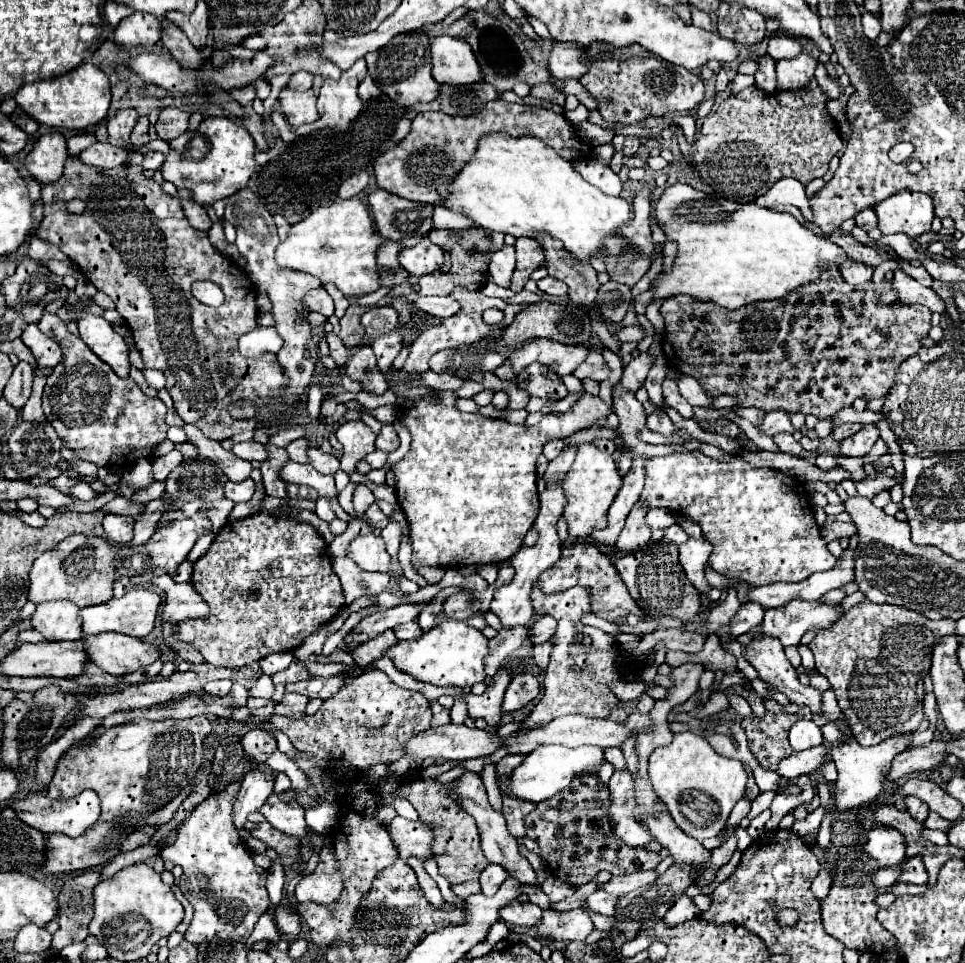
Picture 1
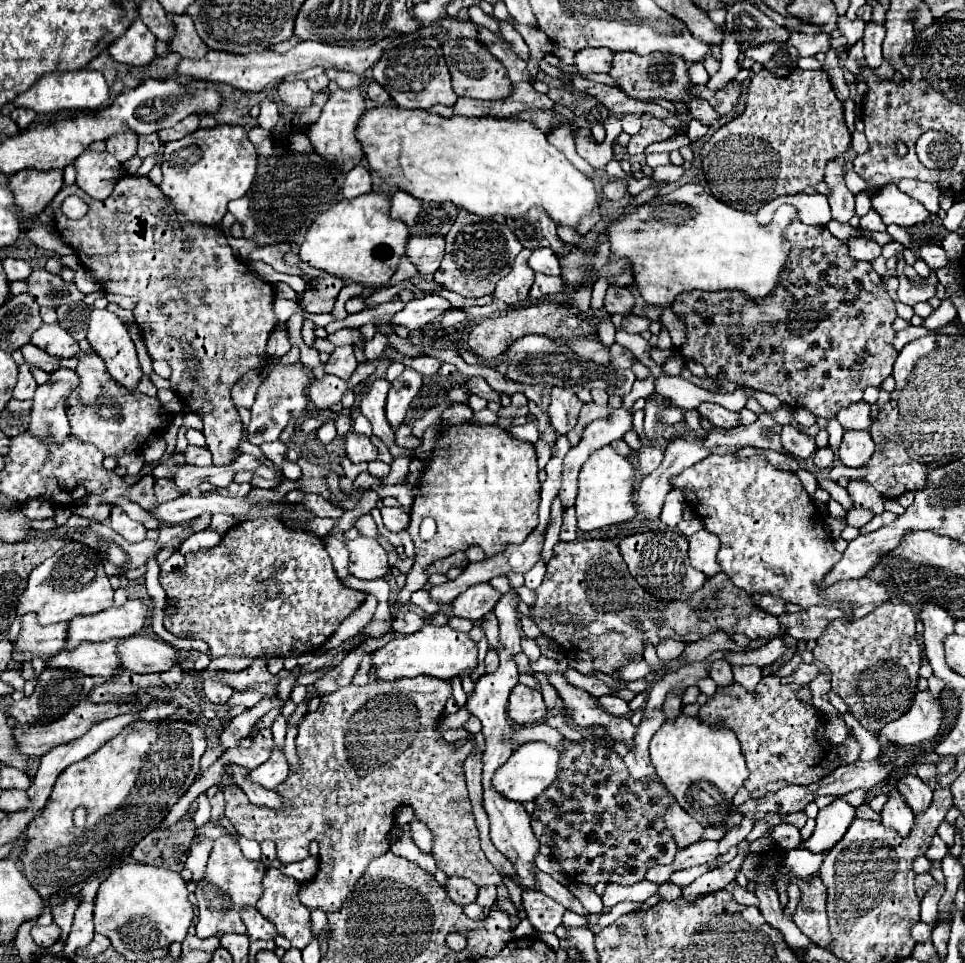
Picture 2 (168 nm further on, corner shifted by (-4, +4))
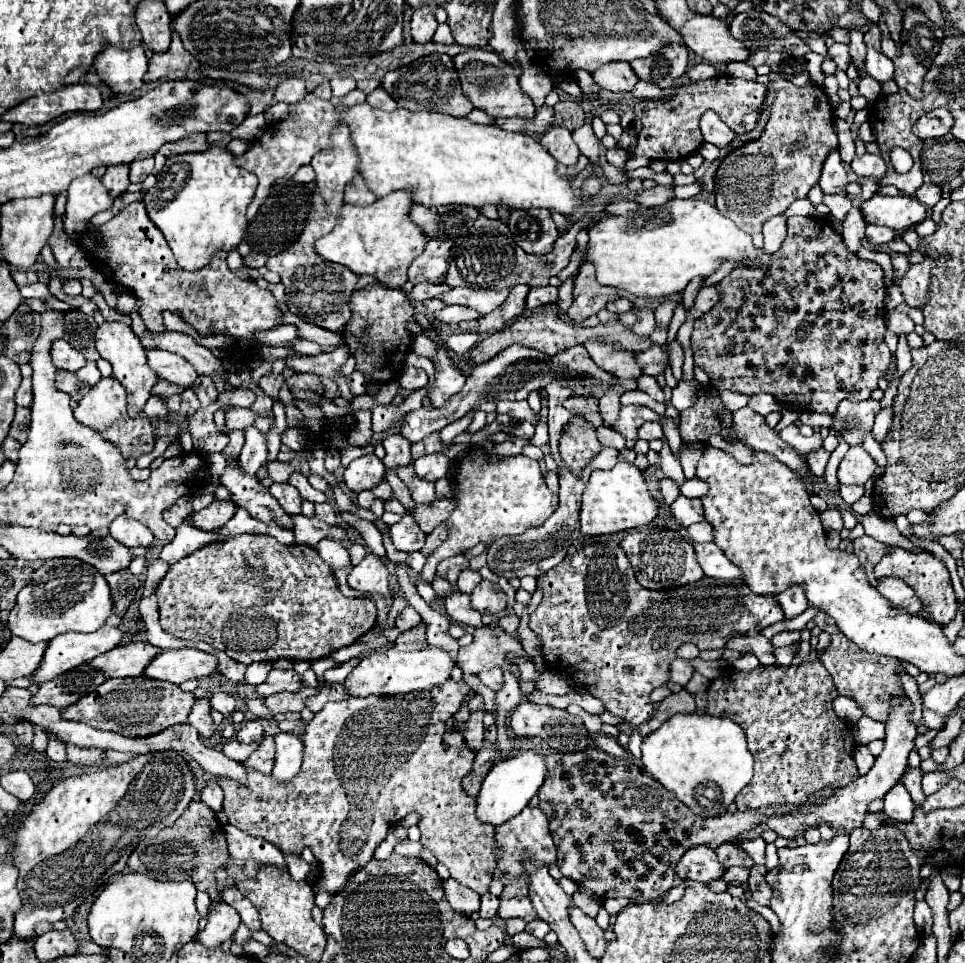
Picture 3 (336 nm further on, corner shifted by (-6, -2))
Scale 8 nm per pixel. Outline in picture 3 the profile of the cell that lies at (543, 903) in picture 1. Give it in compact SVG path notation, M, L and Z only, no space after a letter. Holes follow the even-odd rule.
M475 711L465 723L463 723L463 729L457 729L463 739L465 739L465 745L471 749L471 751L479 751L481 745L483 745L483 733L485 733L485 727L483 727L483 711Z

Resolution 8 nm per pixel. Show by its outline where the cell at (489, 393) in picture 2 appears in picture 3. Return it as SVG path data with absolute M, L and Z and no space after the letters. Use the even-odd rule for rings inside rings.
M497 399L495 405L497 405L497 413L507 413L507 415L511 415L515 419L525 419L525 421L529 421L533 425L539 423L539 415L535 415L531 411L527 401L501 401L501 399Z

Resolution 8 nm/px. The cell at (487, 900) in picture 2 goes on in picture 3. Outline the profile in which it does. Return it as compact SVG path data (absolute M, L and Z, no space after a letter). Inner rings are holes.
M485 893L481 895L481 909L479 909L479 915L481 917L495 917L497 915L497 907L499 907L499 899L491 893Z

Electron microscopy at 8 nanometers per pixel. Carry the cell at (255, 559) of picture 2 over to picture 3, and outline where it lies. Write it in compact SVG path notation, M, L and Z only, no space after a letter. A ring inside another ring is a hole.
M239 535L235 539L229 541L217 541L217 543L209 543L197 551L193 551L191 555L183 557L179 563L175 563L167 575L163 577L163 581L157 587L157 597L159 597L159 615L161 615L161 627L177 637L177 639L187 639L187 641L205 641L211 643L215 649L225 651L231 659L239 661L239 663L253 663L253 661L277 661L277 659L291 659L291 661L315 661L321 657L331 655L333 651L355 643L361 635L365 635L373 625L375 625L375 617L377 617L377 607L371 599L359 597L359 599L351 599L345 597L339 587L337 581L333 577L333 571L323 563L323 559L319 557L319 553L315 553L313 547L307 545L283 545L279 543L275 537L269 535Z

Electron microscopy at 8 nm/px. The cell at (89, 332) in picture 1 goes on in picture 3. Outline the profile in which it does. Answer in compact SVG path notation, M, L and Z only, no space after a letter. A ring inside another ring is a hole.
M105 321L103 325L99 325L97 333L95 333L95 349L99 351L99 355L111 363L113 367L113 377L127 389L127 413L131 417L137 417L139 411L143 411L143 405L147 403L149 395L151 395L151 387L159 381L157 375L149 369L147 365L147 357L145 357L145 349L141 345L141 341L135 337L133 329L121 321Z

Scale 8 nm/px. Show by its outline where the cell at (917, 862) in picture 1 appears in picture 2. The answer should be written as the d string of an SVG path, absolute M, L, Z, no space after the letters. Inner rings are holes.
M917 875L915 877L915 891L917 891L917 897L923 899L925 893L935 885L935 879L931 875Z

